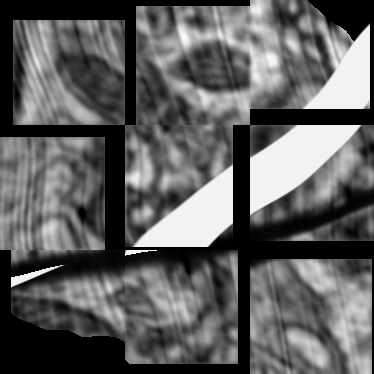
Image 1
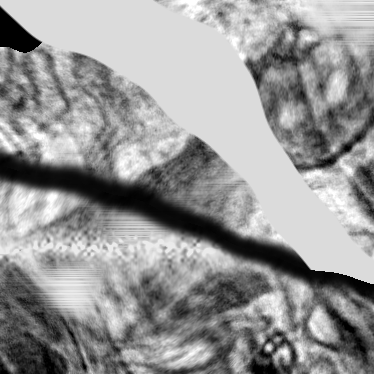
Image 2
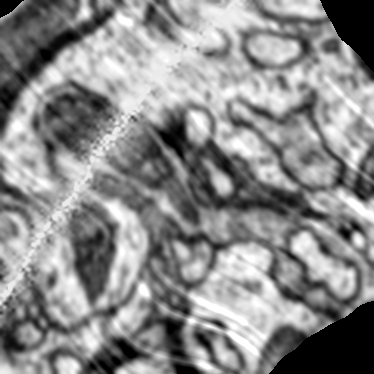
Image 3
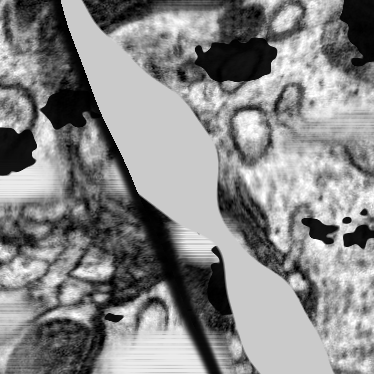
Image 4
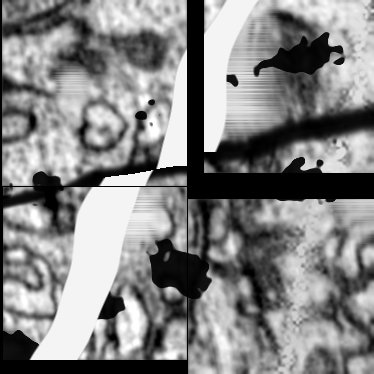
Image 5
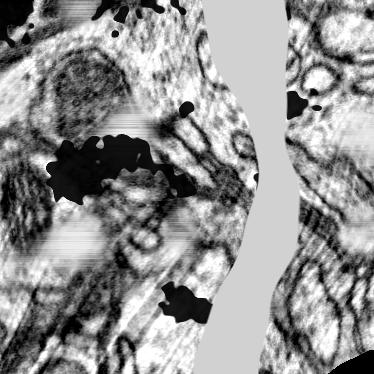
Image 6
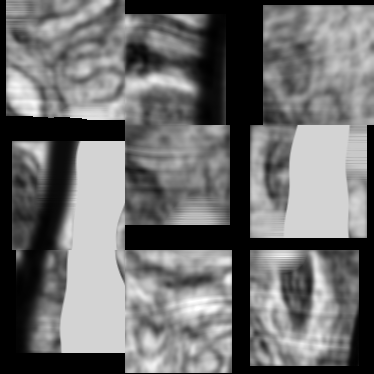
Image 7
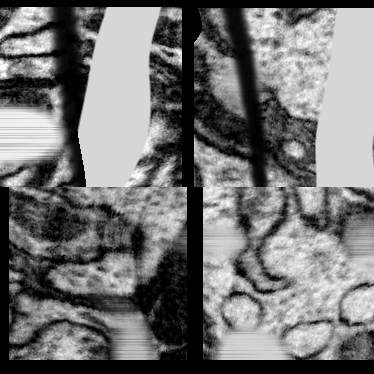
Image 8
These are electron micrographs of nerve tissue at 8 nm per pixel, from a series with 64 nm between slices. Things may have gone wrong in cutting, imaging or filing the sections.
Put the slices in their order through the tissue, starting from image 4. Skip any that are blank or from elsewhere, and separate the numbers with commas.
4, 8, 2, 3, 6, 7, 5, 1

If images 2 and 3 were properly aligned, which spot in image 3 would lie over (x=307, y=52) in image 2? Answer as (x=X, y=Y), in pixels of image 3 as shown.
(x=346, y=243)

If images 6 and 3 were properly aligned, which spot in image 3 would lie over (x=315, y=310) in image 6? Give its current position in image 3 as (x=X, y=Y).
(x=325, y=266)

